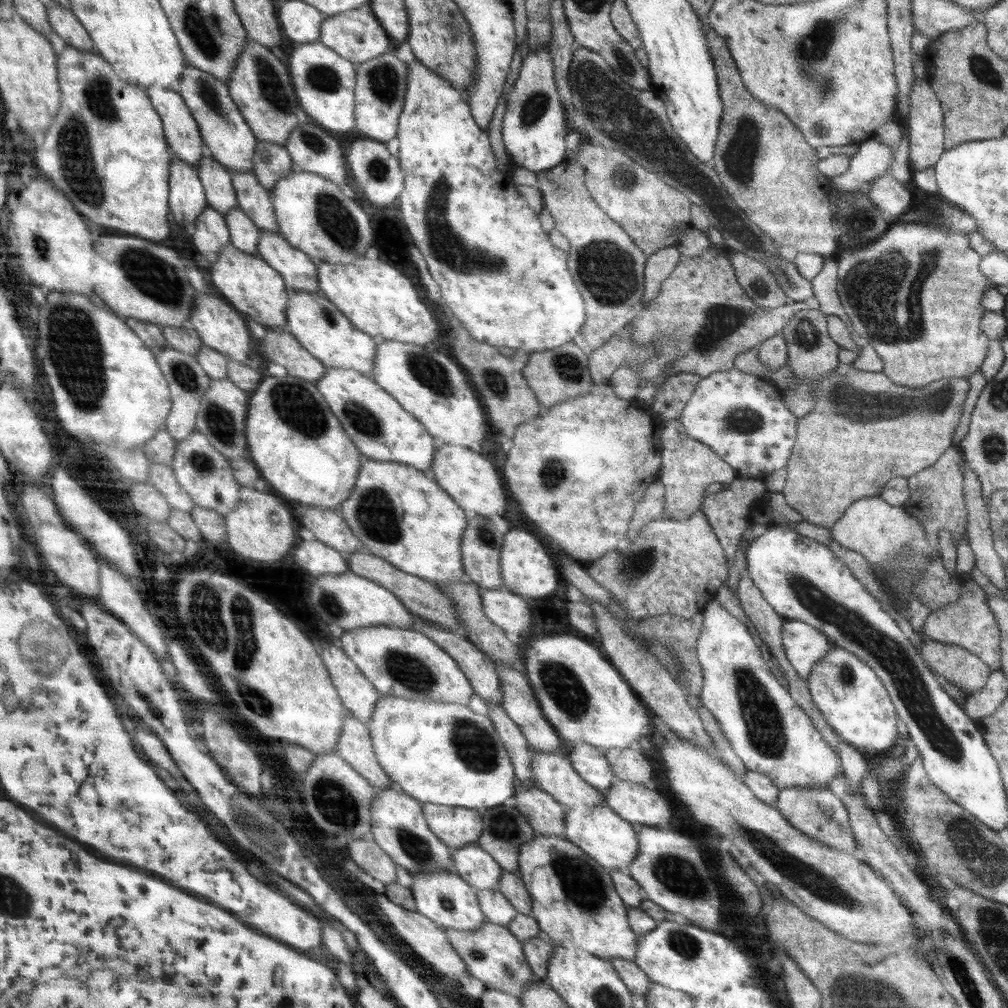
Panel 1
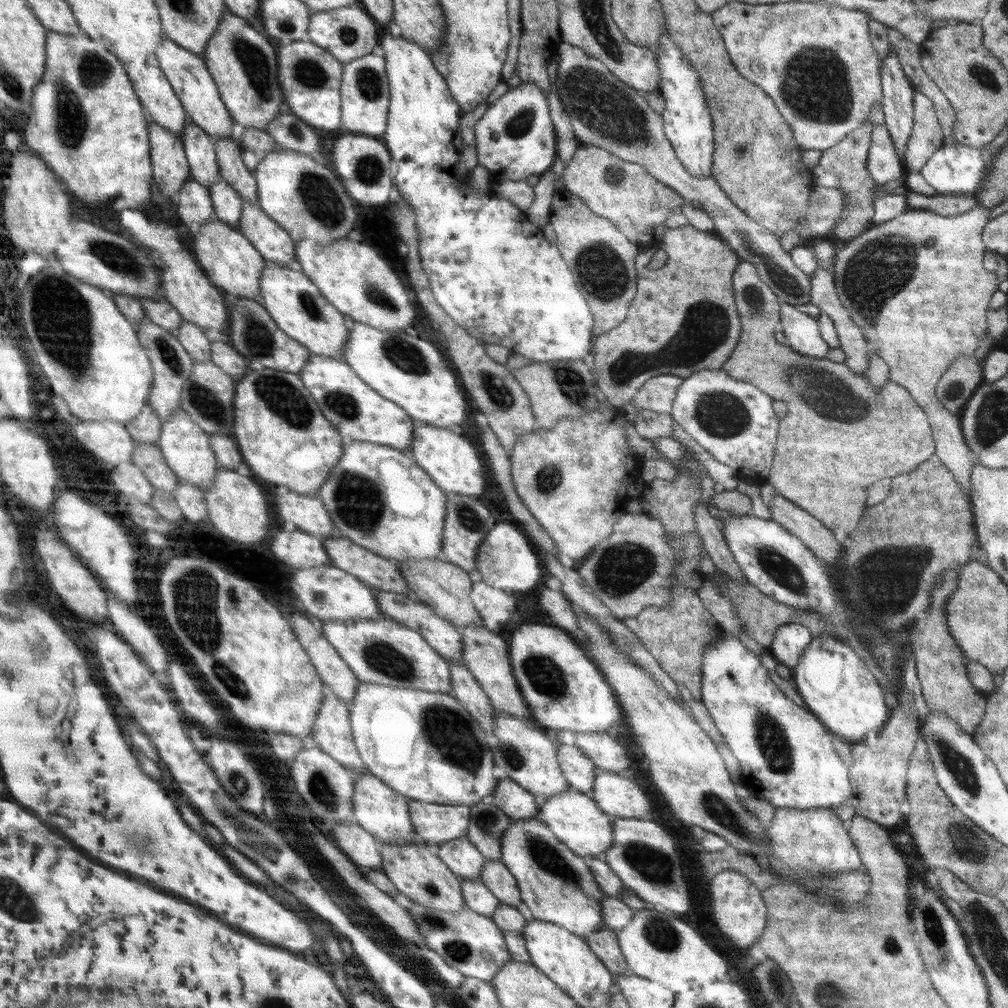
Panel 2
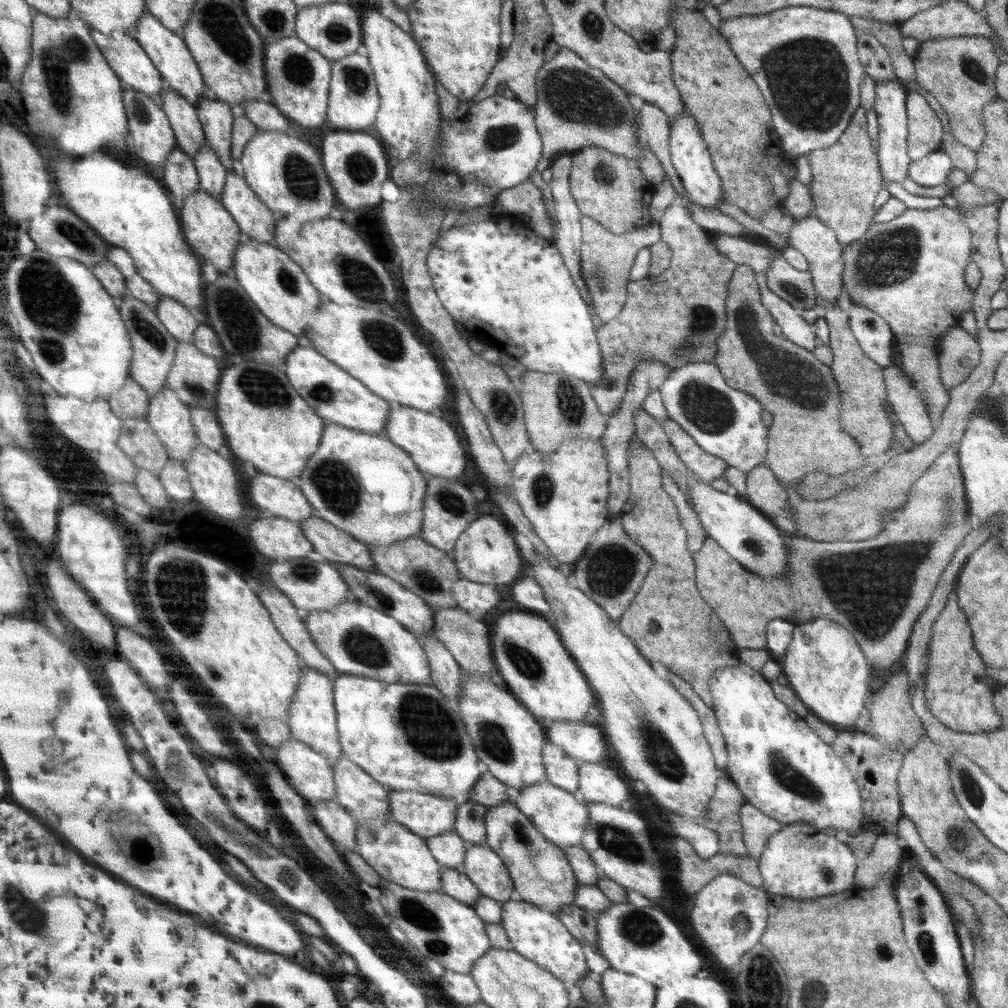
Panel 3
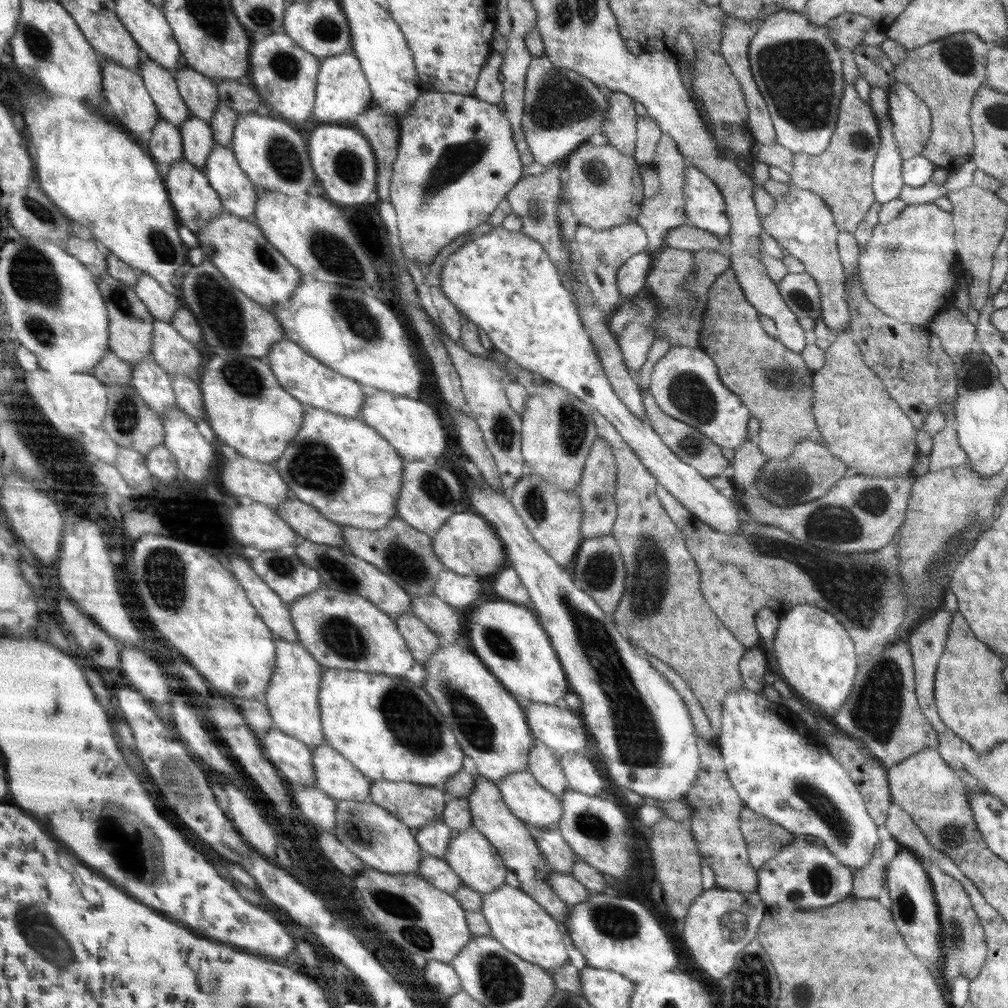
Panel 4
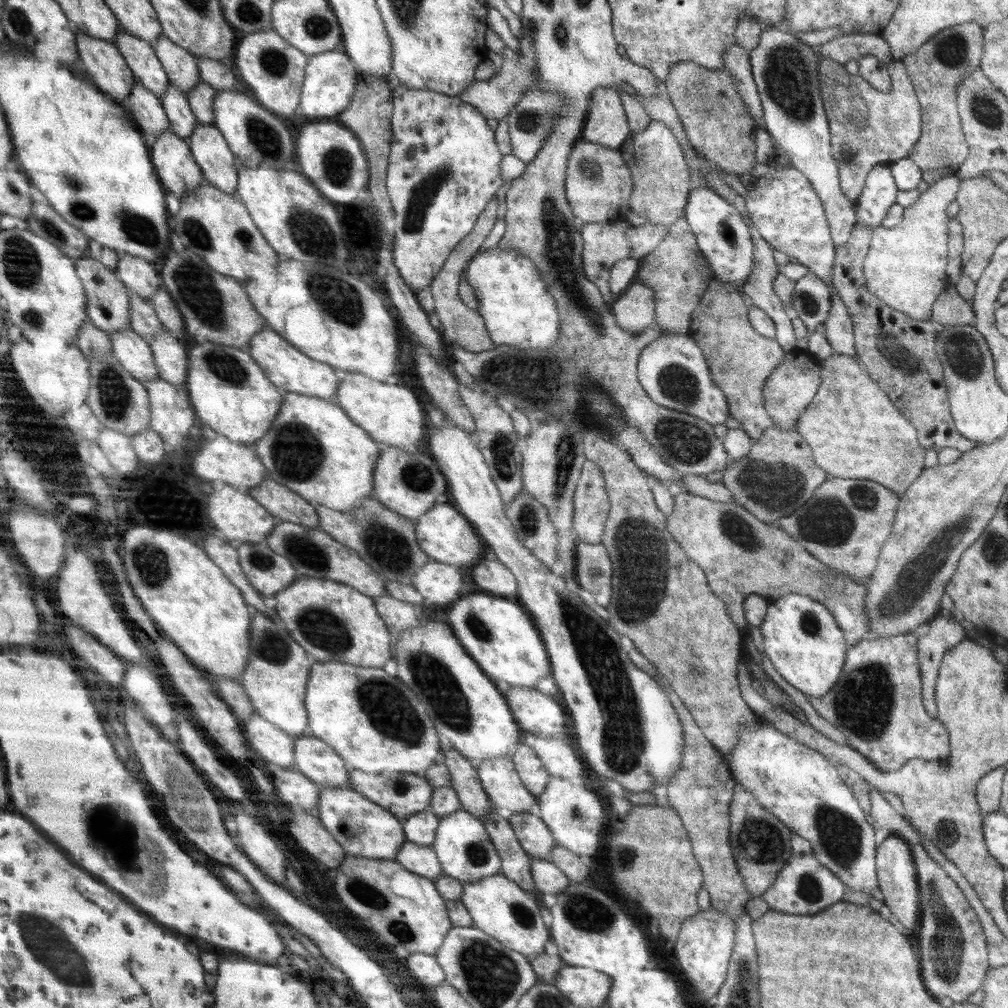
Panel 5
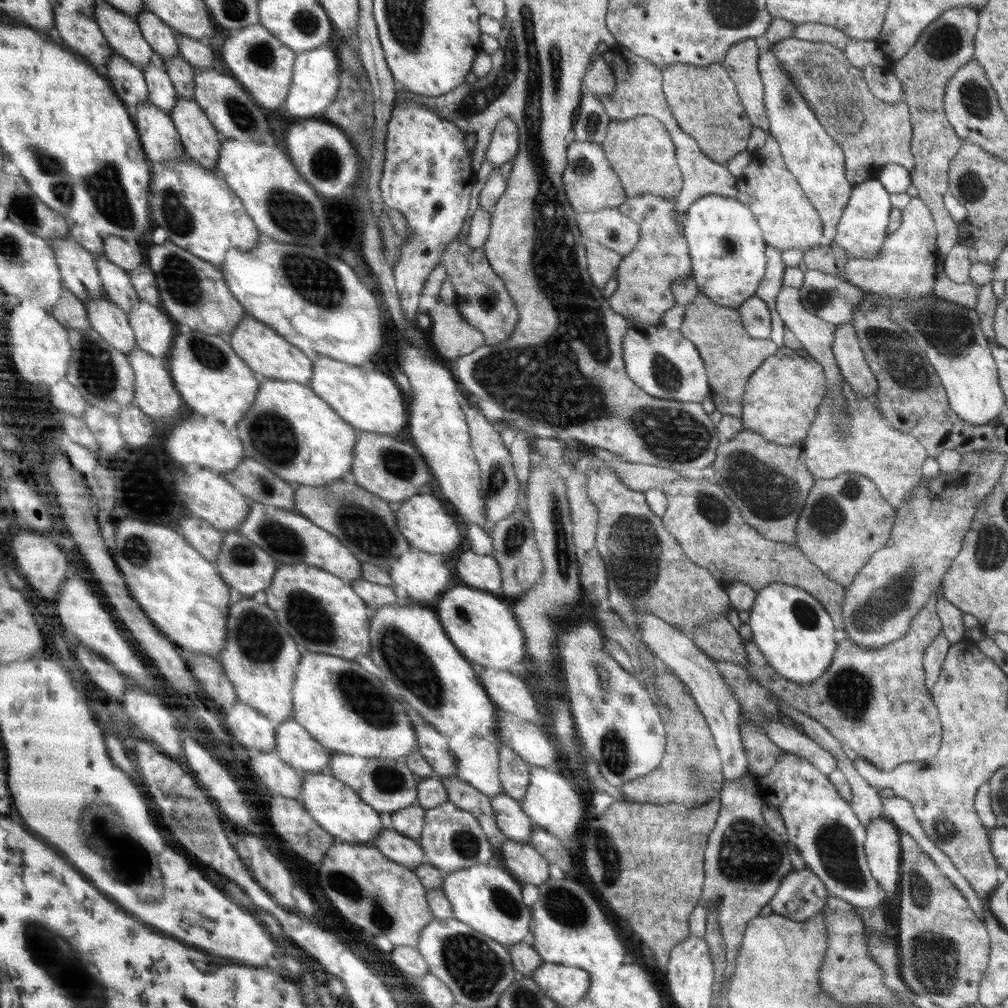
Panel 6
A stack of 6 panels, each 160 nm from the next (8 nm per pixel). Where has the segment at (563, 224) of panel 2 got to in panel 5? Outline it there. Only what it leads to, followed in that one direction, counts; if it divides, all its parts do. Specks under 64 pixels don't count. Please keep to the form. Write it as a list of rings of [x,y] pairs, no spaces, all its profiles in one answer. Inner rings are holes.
[[[623,219],[614,223],[580,224],[583,239],[583,269],[586,278],[593,282],[607,303],[610,300],[609,274],[616,261],[630,257],[630,244],[625,232],[632,228]]]

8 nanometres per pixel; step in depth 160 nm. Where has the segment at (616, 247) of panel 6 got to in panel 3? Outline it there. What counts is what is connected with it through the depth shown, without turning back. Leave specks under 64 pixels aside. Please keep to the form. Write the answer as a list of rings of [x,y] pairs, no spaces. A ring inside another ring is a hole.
[[[709,232],[712,246],[727,256],[737,265],[748,265],[756,274],[765,274],[774,253],[779,253],[769,246],[752,242],[744,236],[730,236],[724,233]]]

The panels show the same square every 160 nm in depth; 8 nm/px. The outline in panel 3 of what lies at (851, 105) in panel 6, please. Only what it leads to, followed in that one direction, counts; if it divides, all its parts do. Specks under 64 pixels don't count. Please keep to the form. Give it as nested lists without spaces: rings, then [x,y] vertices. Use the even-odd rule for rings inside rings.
[[[917,92],[907,93],[906,108],[909,130],[907,151],[910,160],[916,161],[940,148],[943,142],[943,124],[924,96]],[[859,106],[834,146],[806,154],[812,169],[808,188],[814,201],[813,213],[836,233],[838,242],[844,247],[862,238],[874,223],[874,201],[882,188],[878,156],[867,133],[865,119],[865,109]]]

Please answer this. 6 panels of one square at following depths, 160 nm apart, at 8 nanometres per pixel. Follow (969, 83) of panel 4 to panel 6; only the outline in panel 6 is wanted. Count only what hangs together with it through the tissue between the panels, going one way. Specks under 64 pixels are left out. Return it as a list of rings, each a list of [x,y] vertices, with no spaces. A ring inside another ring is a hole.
[[[957,6],[931,22],[917,38],[914,46],[894,66],[894,74],[900,79],[903,96],[909,104],[913,137],[911,153],[914,168],[910,172],[912,185],[918,189],[918,198],[928,206],[934,226],[936,226],[936,254],[946,259],[948,251],[959,243],[956,222],[948,214],[942,198],[949,193],[948,171],[950,163],[961,147],[961,139],[948,122],[944,110],[944,93],[947,82],[956,71],[973,60],[974,39],[979,25],[978,11],[971,6]]]

